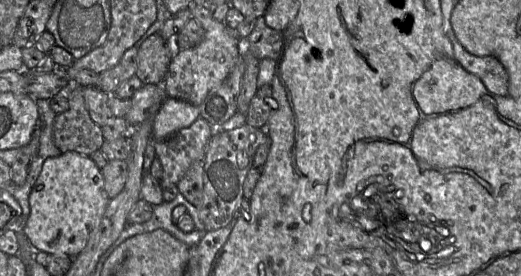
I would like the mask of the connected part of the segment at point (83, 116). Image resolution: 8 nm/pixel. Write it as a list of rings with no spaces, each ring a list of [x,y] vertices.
[[[83,86],[68,91],[69,108],[57,114],[53,123],[54,144],[62,153],[75,151],[90,156],[105,141],[101,127],[90,117]]]

